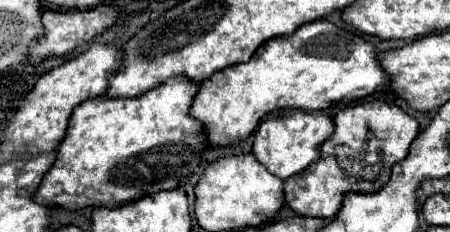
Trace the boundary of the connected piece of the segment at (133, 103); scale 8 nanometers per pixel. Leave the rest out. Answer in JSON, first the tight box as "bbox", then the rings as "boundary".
{"bbox":[37,78,209,210],"boundary":[[[169,78],[161,86],[151,88],[149,92],[135,98],[101,96],[77,106],[69,120],[67,138],[57,148],[57,160],[53,168],[49,168],[37,190],[37,202],[69,208],[69,202],[73,200],[73,210],[85,206],[115,208],[155,192],[175,190],[183,178],[195,172],[195,168],[201,164],[203,154],[209,150],[203,122],[193,118],[189,112],[199,86],[201,82],[197,80]]]}

